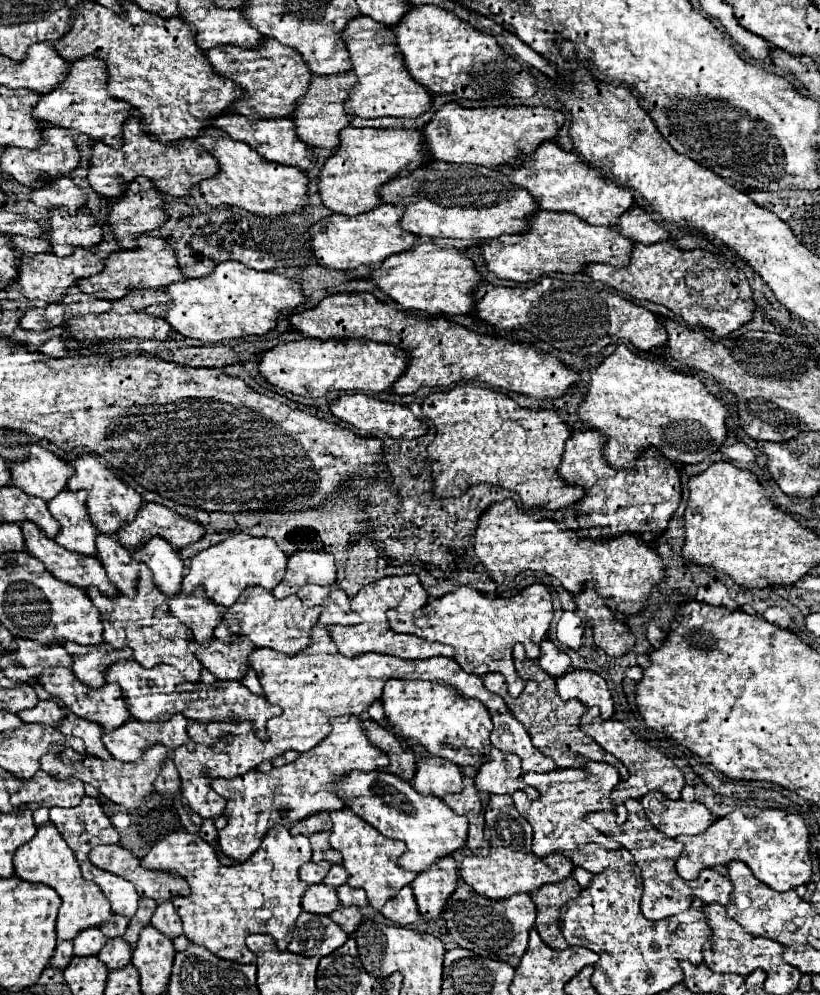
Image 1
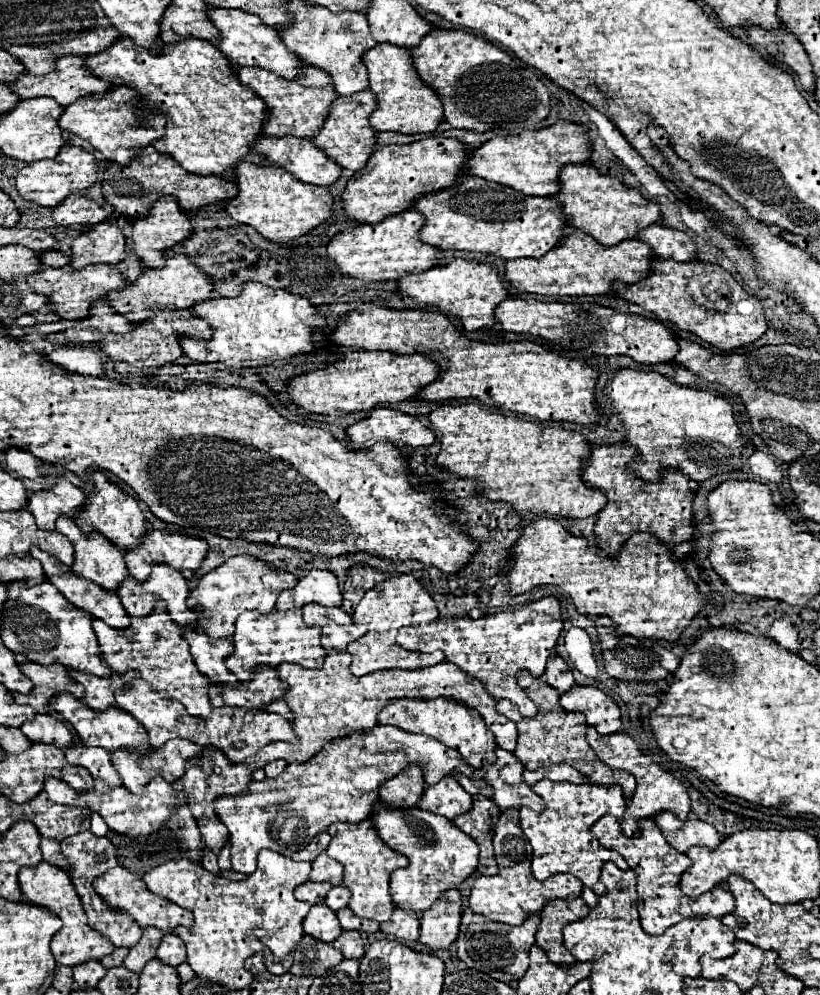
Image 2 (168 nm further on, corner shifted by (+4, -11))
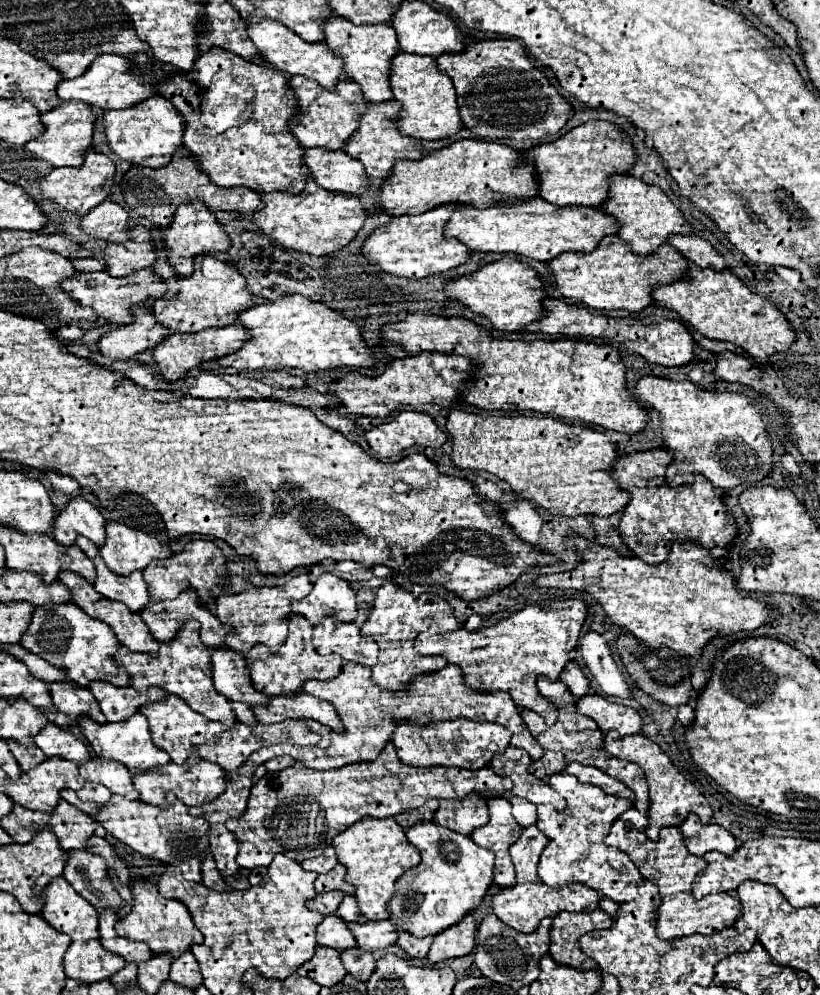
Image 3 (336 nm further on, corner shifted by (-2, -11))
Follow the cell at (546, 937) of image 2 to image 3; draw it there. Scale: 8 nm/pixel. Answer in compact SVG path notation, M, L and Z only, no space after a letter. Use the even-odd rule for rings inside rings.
M600 909L580 911L580 913L562 911L560 915L554 917L550 929L550 957L556 963L574 969L598 969L594 961L584 957L584 953L578 947L578 939L588 931L608 929L610 925L612 925L612 917L608 917Z

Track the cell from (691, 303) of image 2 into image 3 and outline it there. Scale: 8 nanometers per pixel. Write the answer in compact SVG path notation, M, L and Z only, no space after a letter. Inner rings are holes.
M692 265L682 275L682 279L676 279L670 285L662 285L654 289L652 297L656 305L676 311L692 329L696 329L704 337L730 341L758 359L764 359L772 353L786 351L794 341L794 331L788 325L786 317L764 297L752 293L728 269L716 271L716 269L700 269Z

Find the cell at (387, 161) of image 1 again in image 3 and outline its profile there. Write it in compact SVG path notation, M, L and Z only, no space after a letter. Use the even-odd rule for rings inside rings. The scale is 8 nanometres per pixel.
M460 139L448 147L426 153L418 161L396 161L384 179L376 207L390 217L420 215L446 203L468 203L472 207L490 207L496 201L528 199L538 195L534 169L520 161L520 153L508 145L480 139Z

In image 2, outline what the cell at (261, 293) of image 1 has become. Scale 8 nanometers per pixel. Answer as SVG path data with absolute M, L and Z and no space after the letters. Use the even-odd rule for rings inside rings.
M246 283L238 297L210 299L210 301L198 303L192 311L198 317L206 319L214 329L214 337L210 341L198 341L198 339L184 337L184 343L182 343L184 353L192 361L198 361L198 363L222 361L228 365L236 365L246 359L272 359L274 361L274 359L290 359L294 355L310 355L310 353L316 353L316 345L312 341L314 331L326 329L326 319L314 309L314 305L306 297L300 297L290 291L274 291L262 283Z

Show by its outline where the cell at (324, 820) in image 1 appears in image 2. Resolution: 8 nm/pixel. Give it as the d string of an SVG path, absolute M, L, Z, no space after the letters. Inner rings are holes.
M320 833L306 849L302 849L302 851L296 851L294 855L292 855L292 859L294 861L314 861L322 851L326 851L326 847L328 847L328 843L330 843L330 833Z

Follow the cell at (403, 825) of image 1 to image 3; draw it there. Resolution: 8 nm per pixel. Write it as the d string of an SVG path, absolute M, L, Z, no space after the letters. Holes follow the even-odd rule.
M434 821L416 823L404 833L422 855L422 861L396 881L394 895L388 903L390 919L398 929L404 929L412 935L436 935L444 927L458 923L462 915L480 905L486 889L492 883L494 855L492 851L478 847L468 835L440 827Z

